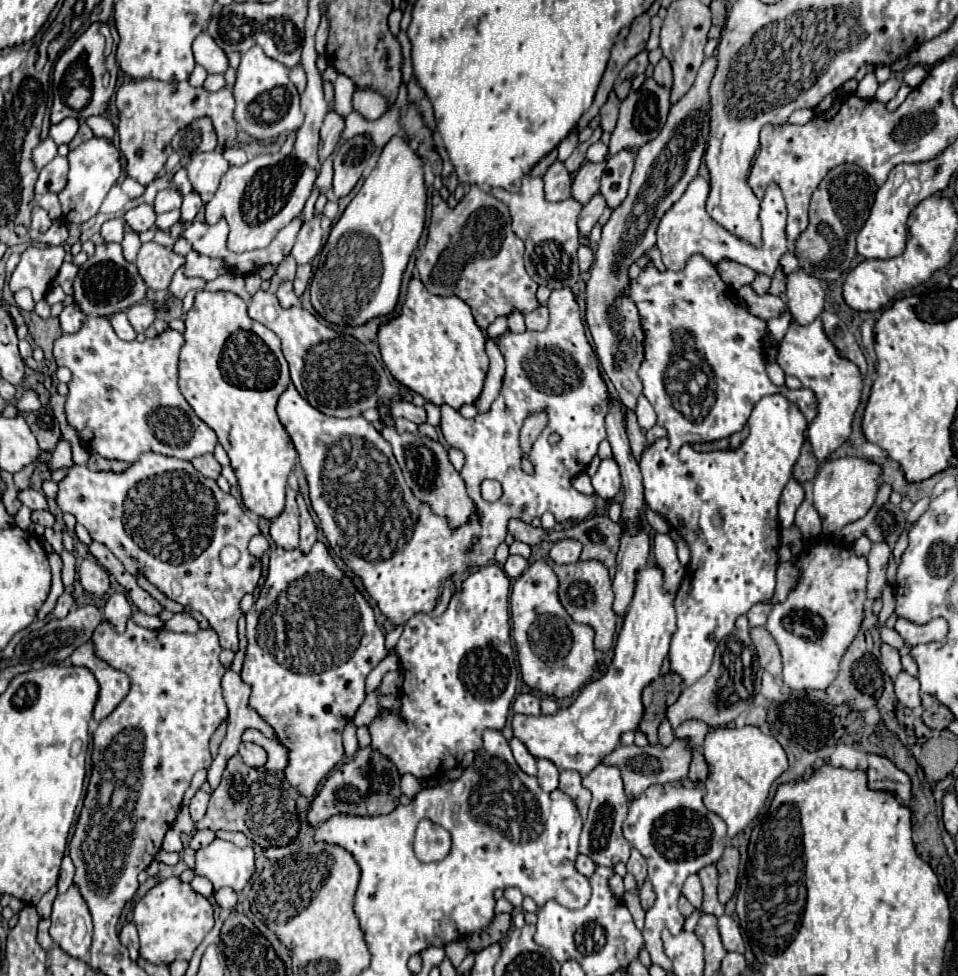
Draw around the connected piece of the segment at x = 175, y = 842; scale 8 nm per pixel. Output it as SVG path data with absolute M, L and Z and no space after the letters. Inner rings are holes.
M173 828L163 838L163 850L167 850L167 852L181 852L183 850L181 838L179 838L179 834Z

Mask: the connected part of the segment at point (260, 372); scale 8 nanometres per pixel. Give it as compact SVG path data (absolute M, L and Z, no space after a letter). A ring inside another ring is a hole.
M197 292L195 304L185 318L185 346L181 348L179 358L179 388L195 414L217 434L225 448L237 476L243 504L265 520L275 520L283 512L287 478L297 460L295 446L285 428L281 428L275 412L277 400L287 390L289 382L291 378L277 334L249 318L245 300L233 292Z

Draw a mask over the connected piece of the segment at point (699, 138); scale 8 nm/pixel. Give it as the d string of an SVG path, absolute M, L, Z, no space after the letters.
M717 56L705 58L695 84L691 90L671 106L667 124L663 126L657 140L651 140L635 156L635 168L631 174L629 194L621 208L611 214L609 222L603 226L603 236L595 254L595 262L589 270L591 278L587 282L587 324L595 342L595 352L599 362L613 382L619 398L625 407L636 407L642 394L642 382L637 370L643 362L643 328L641 316L633 300L627 298L625 290L629 286L627 266L637 262L645 252L655 246L657 220L681 198L681 192L697 176L701 158L707 150L709 122L711 122L711 98L709 84L717 68Z

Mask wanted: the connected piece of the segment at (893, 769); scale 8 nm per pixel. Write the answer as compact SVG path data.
M867 754L867 778L871 790L883 790L899 798L901 802L911 802L911 780L901 772L889 758Z

